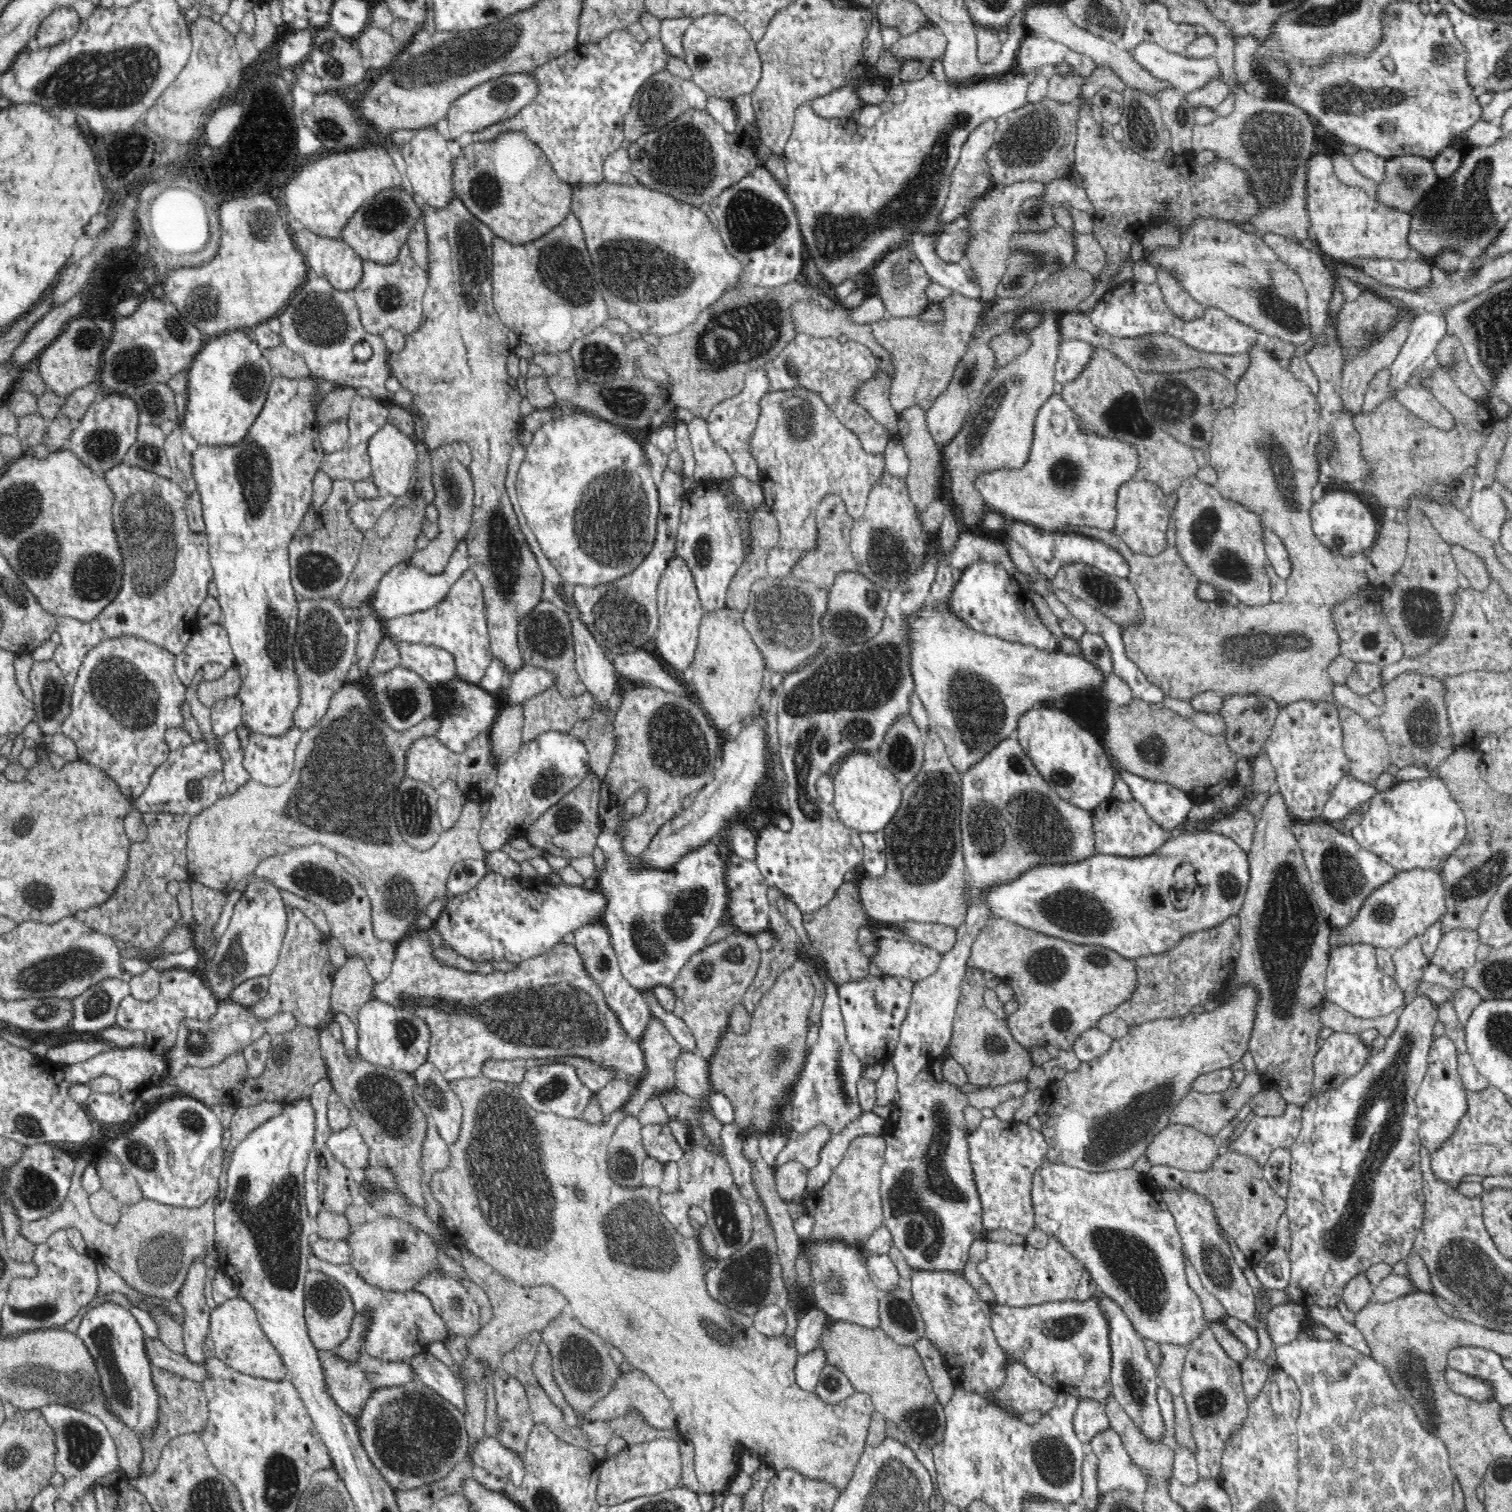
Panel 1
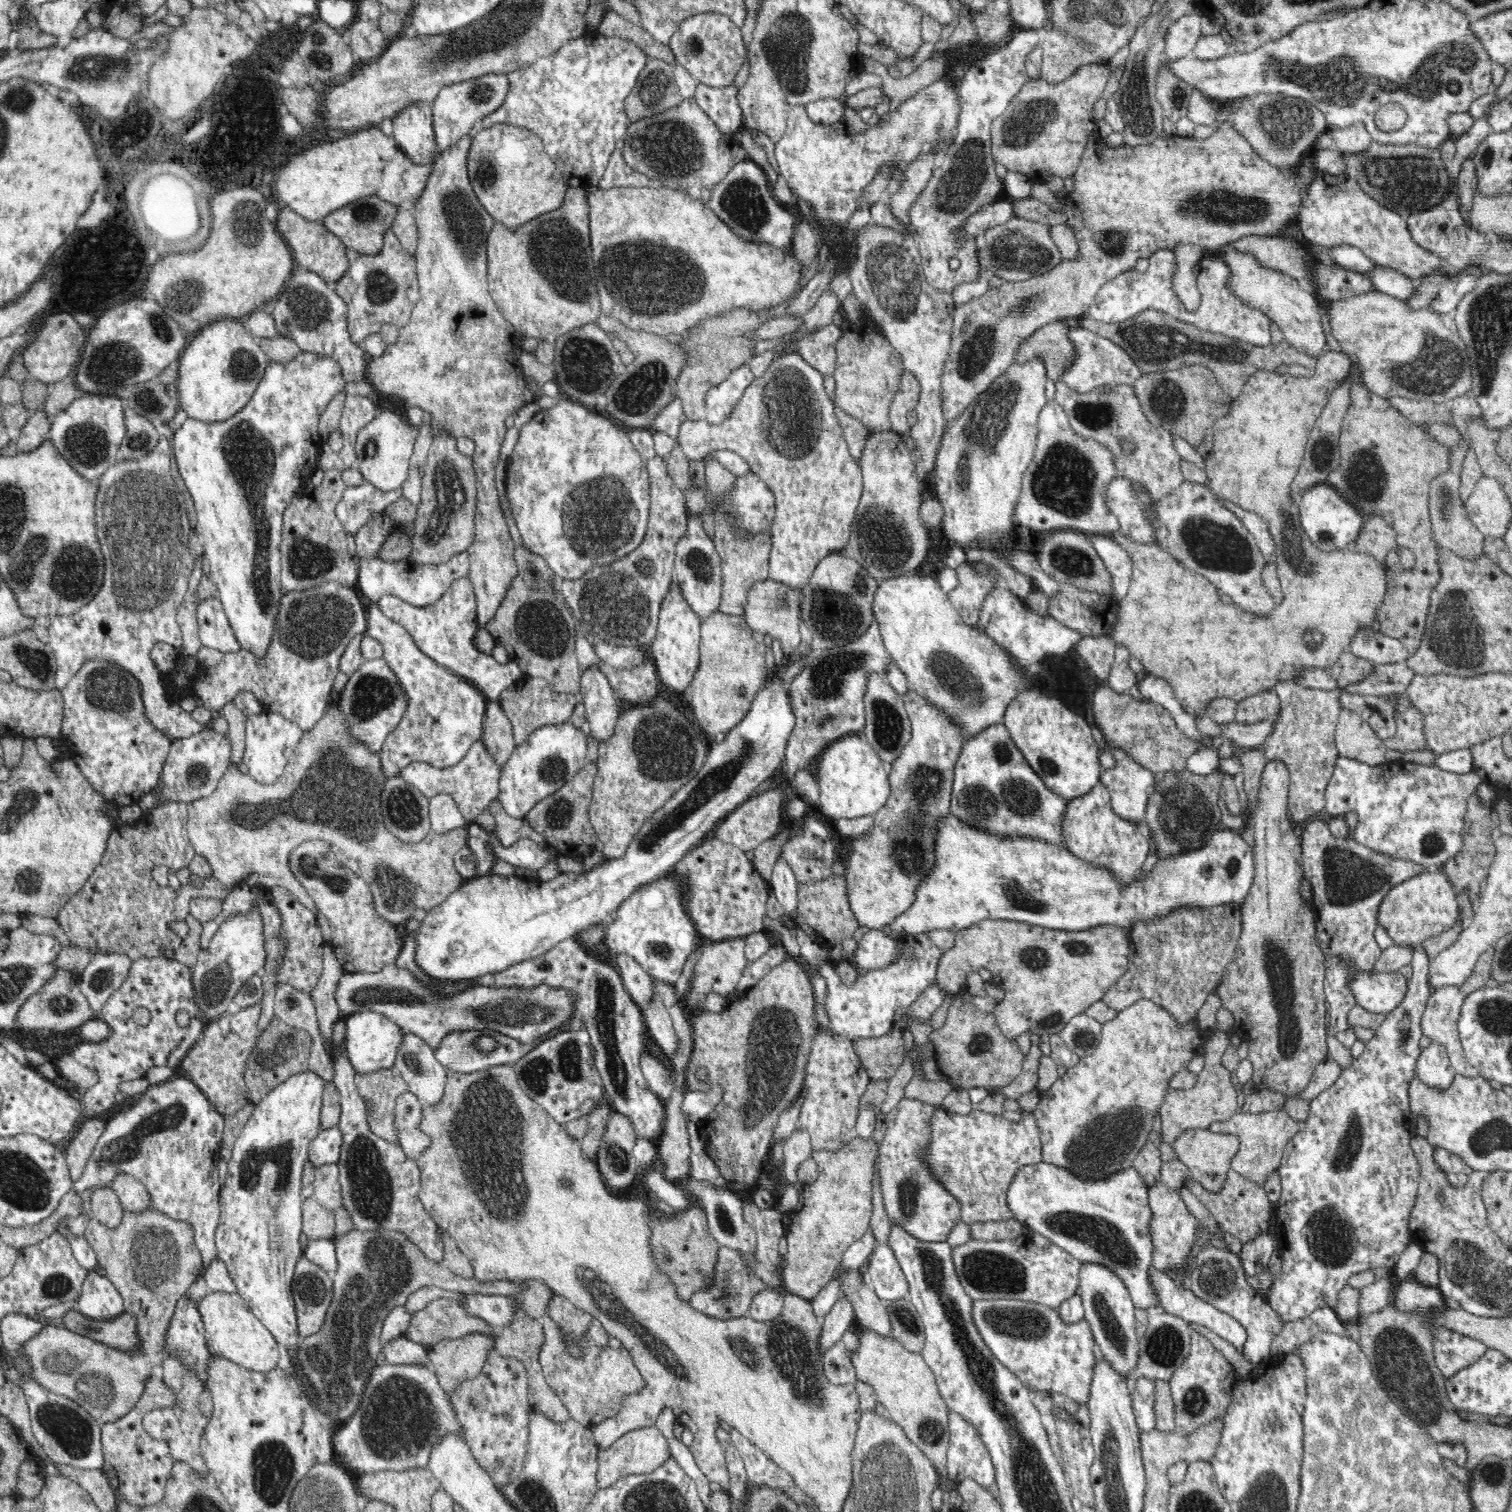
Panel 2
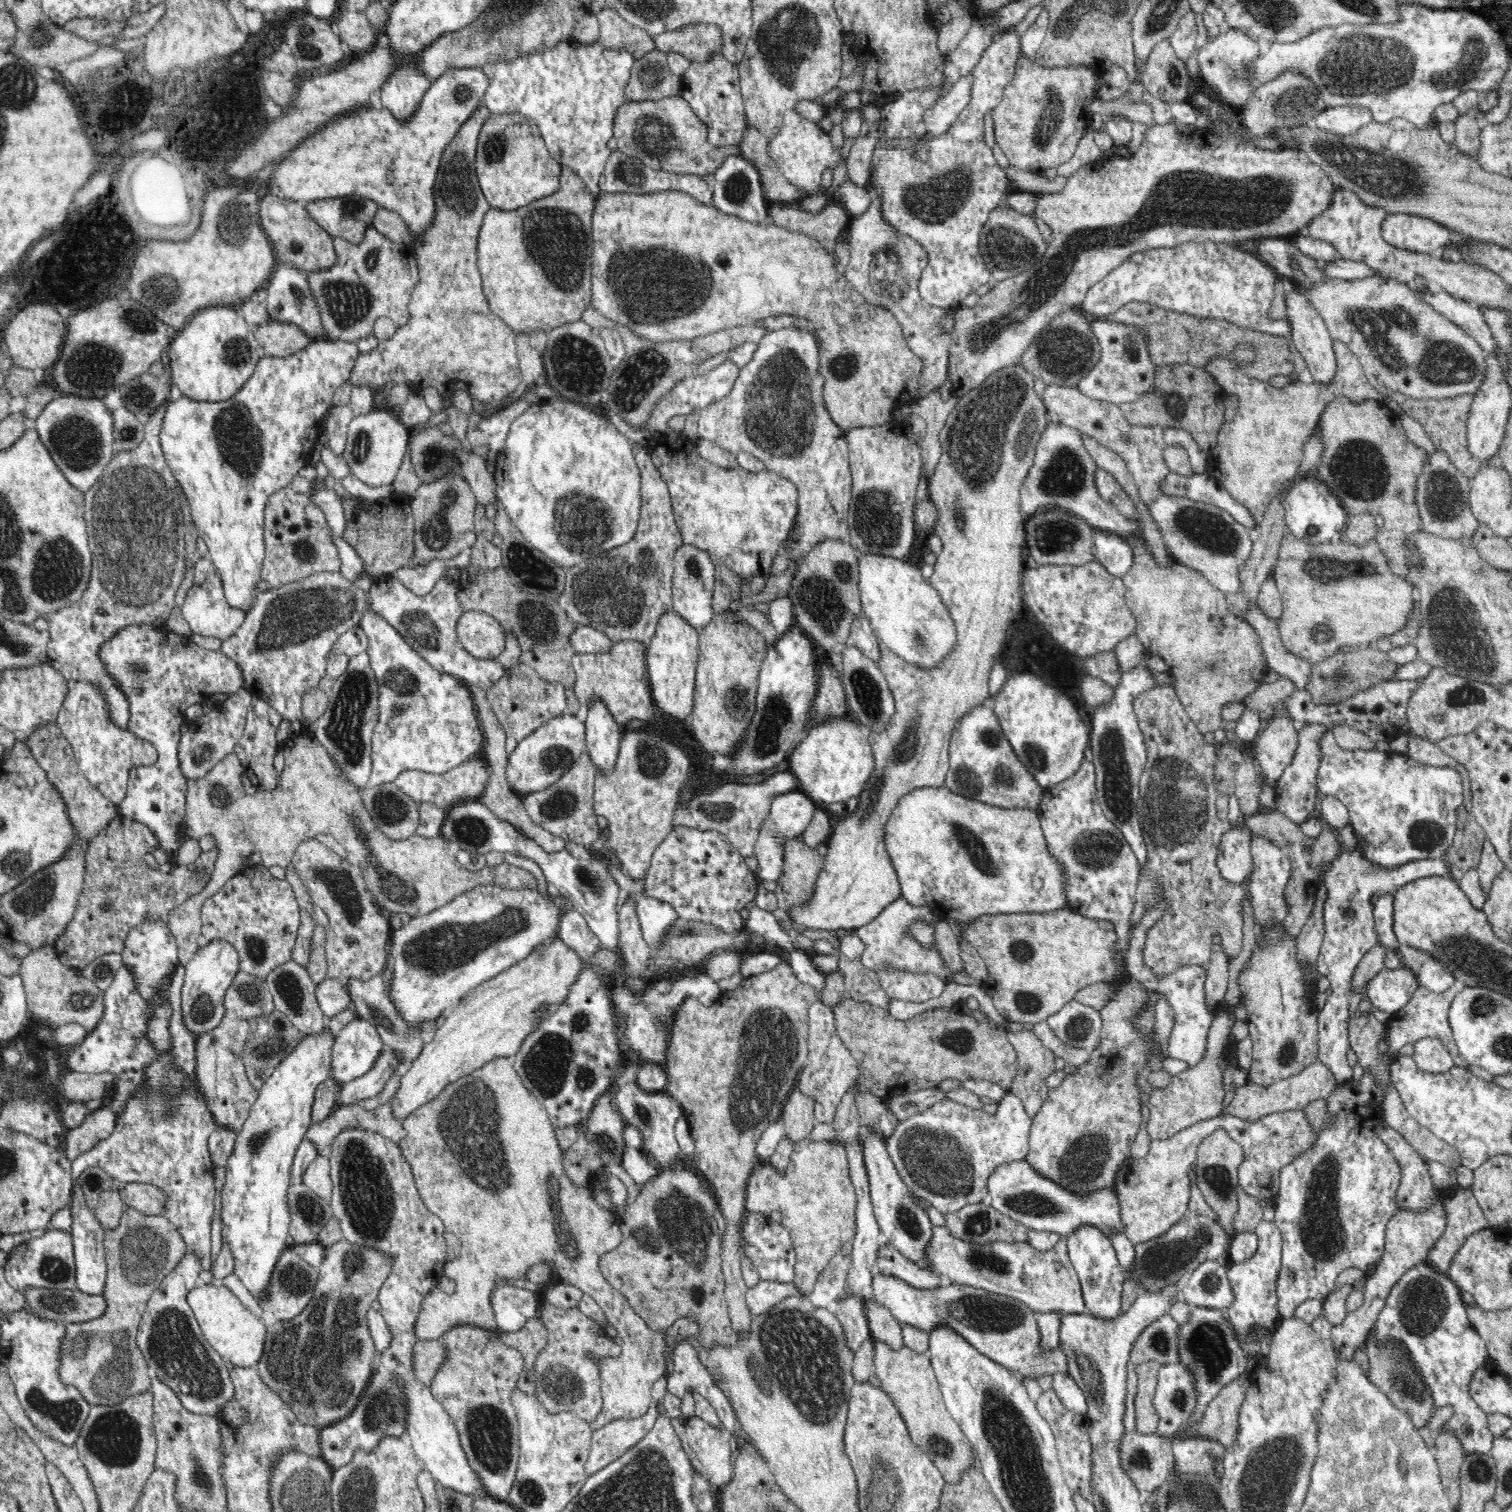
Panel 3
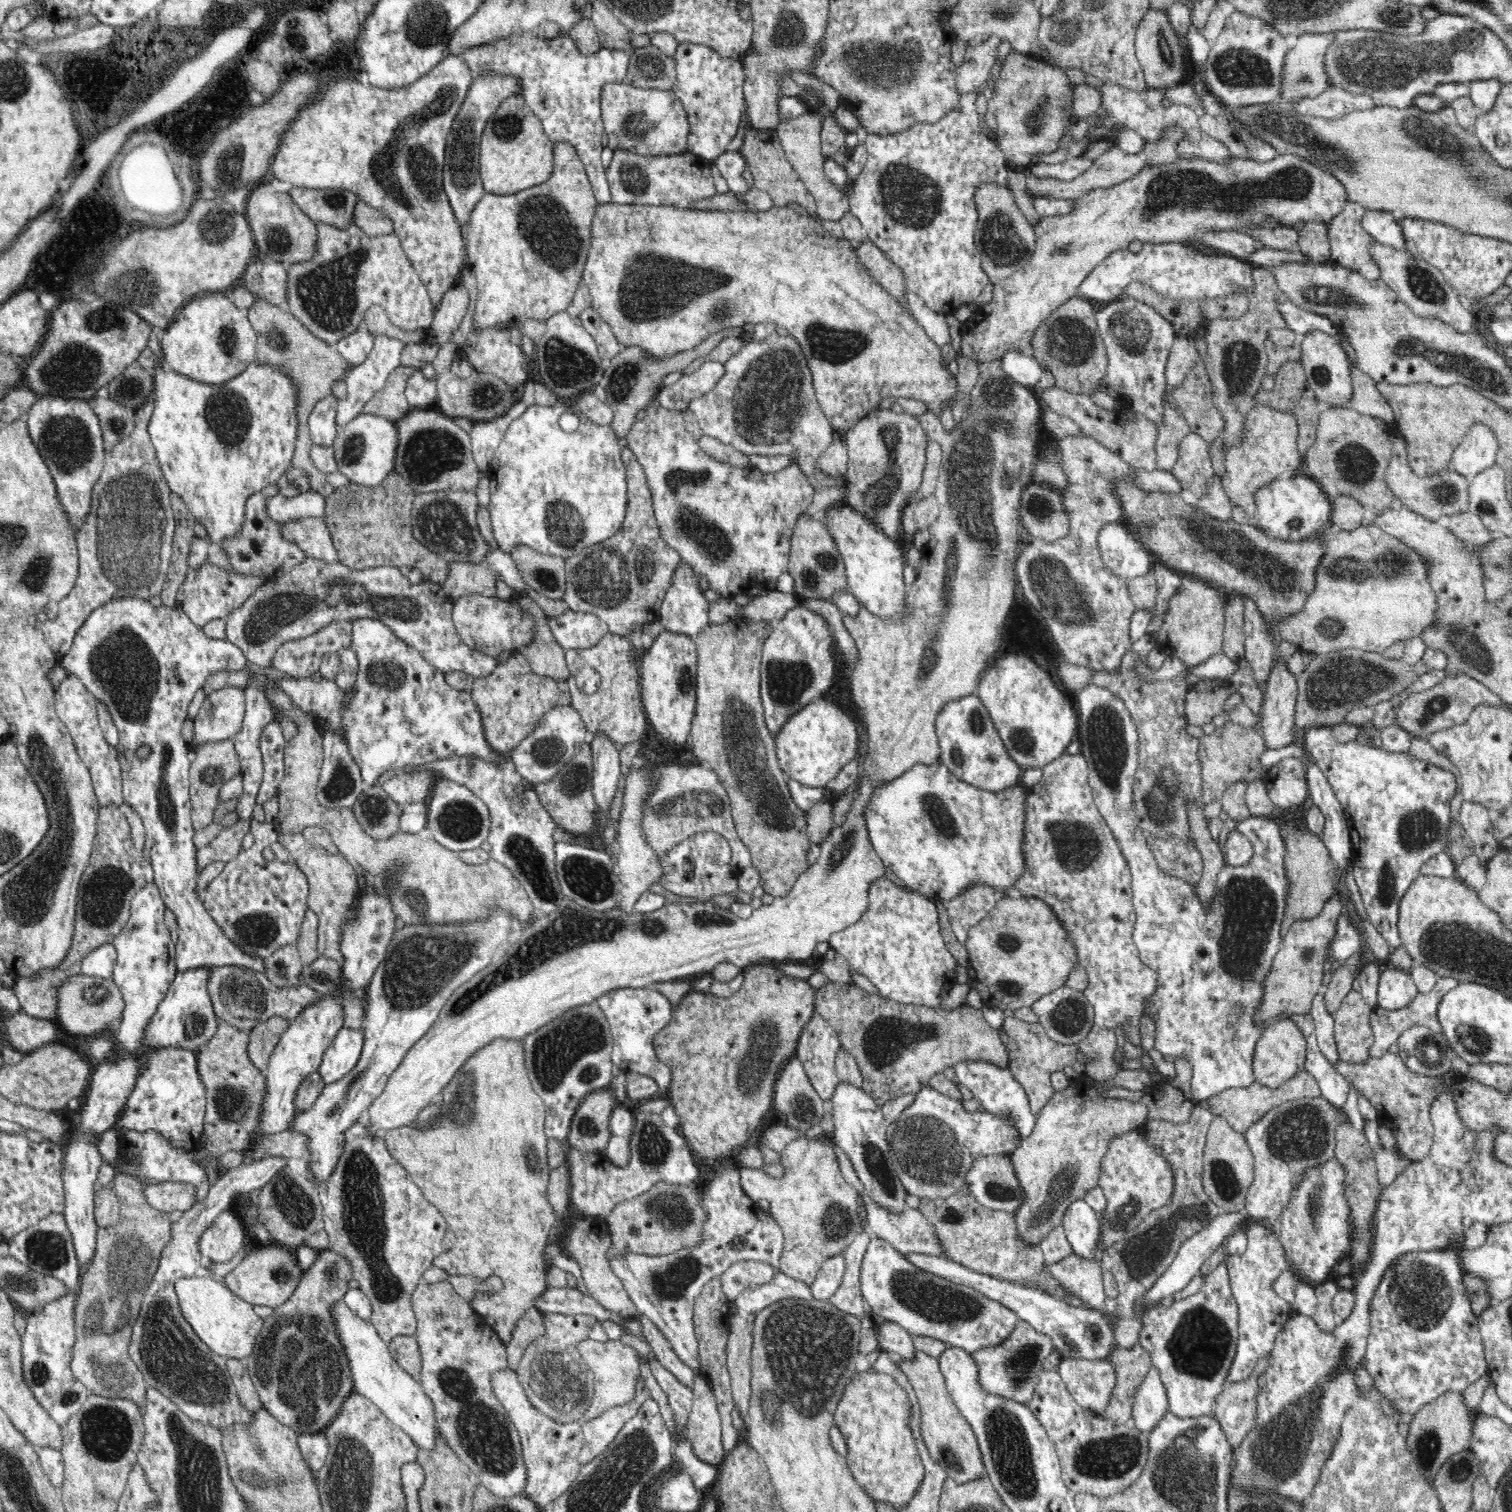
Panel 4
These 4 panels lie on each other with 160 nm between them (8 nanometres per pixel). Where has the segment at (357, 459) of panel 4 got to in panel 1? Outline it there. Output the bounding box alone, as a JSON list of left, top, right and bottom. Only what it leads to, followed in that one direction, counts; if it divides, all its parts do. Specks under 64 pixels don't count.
[368,424,417,498]

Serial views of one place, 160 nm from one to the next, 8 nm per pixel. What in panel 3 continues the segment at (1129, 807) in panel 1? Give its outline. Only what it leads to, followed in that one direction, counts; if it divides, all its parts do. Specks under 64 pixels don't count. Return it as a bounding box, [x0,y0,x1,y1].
[1038,761,1140,956]

